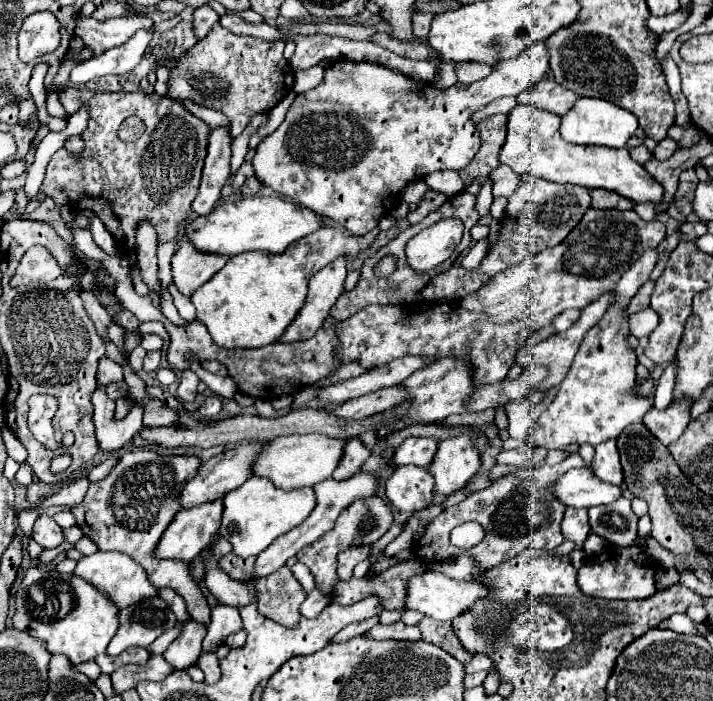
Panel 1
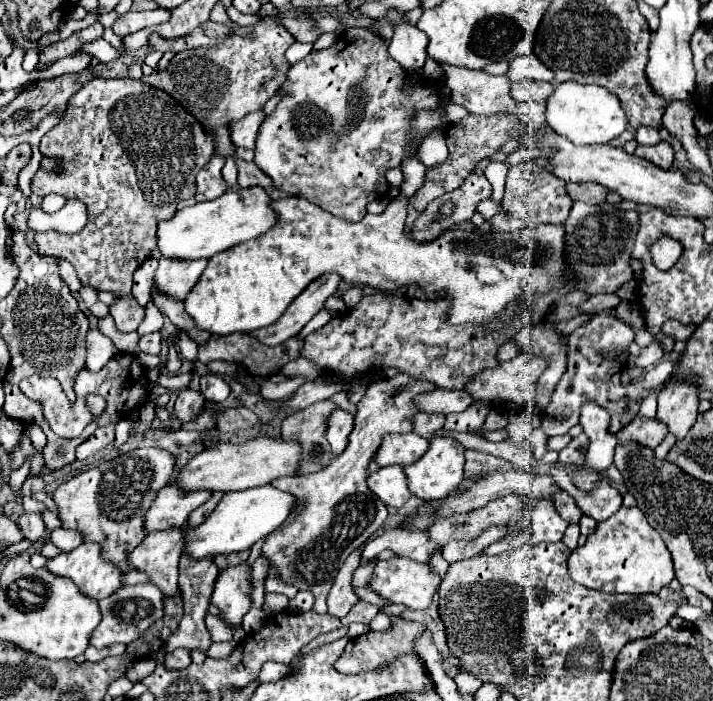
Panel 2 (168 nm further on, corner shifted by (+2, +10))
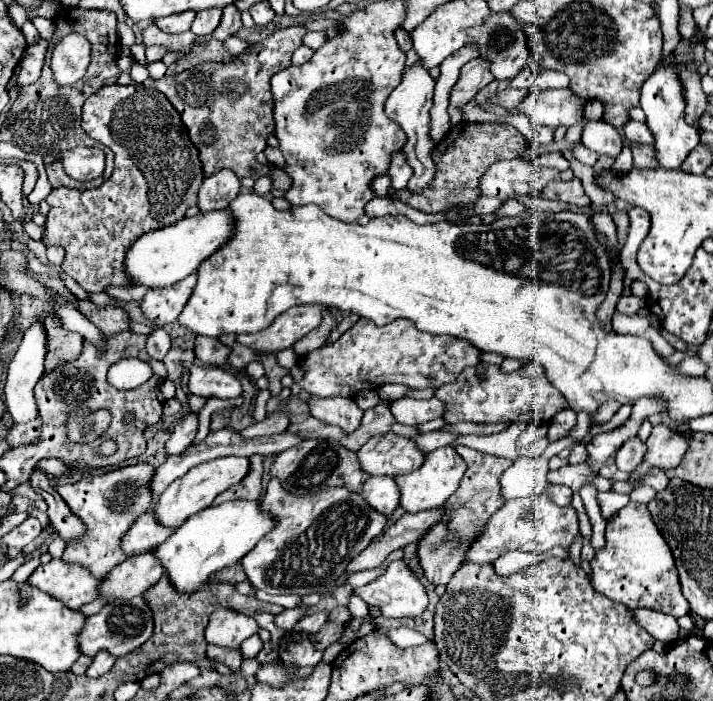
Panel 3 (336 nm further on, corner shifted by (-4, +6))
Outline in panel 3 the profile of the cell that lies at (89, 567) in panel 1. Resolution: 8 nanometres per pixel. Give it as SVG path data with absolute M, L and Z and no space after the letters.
M53 558L49 564L41 564L31 574L29 582L53 598L65 602L73 610L93 602L99 596L101 586L101 580L97 580L89 568L61 562L61 558Z

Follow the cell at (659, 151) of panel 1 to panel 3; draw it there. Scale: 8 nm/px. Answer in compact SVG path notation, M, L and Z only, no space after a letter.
M629 120L629 124L625 124L623 128L625 136L631 140L631 142L641 142L641 144L653 144L653 132L649 130L647 124L643 122L635 122L635 120Z

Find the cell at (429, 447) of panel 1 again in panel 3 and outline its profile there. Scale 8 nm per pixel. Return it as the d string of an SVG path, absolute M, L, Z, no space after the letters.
M387 432L369 438L359 448L359 462L371 476L401 476L409 474L425 462L423 450L405 436Z

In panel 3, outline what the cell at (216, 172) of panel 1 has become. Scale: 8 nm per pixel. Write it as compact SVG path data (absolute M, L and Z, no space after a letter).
M219 170L213 176L205 178L199 190L199 210L211 212L219 208L227 208L235 196L239 194L239 178L231 170Z

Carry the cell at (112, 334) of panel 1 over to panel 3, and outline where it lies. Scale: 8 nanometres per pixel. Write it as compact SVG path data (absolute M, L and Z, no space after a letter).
M61 272L61 279L64 281L66 287L71 290L78 298L90 300L89 295L81 286L79 286L69 275L65 274L65 272Z

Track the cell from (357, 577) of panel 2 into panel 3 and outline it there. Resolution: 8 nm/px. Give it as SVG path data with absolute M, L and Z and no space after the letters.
M353 594L351 596L351 602L349 602L349 610L351 610L351 614L353 614L353 618L361 618L361 616L367 616L369 614L369 610L367 610L369 606L357 596L357 594Z

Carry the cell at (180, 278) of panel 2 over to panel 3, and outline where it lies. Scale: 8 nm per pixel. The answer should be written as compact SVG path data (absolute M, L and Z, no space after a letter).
M197 272L183 278L181 282L175 282L165 288L153 288L145 294L141 302L141 310L145 316L157 324L169 324L177 320L177 316L183 312L189 296L193 294L193 286L197 284Z

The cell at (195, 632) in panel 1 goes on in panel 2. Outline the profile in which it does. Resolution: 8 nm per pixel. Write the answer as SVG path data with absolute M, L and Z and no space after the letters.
M173 650L173 652L165 654L163 662L165 662L167 670L183 670L191 664L191 656L189 656L189 650Z

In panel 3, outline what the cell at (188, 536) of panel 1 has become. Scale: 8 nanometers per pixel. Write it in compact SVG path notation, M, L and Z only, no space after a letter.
M155 552L129 556L125 562L115 566L109 578L101 584L101 596L107 598L133 598L147 592L165 574L165 566L157 560Z

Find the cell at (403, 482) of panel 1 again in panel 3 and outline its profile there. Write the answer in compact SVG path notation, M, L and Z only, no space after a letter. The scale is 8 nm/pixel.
M371 476L365 482L361 494L365 494L367 502L375 510L381 510L387 516L399 506L401 500L401 492L393 476Z

